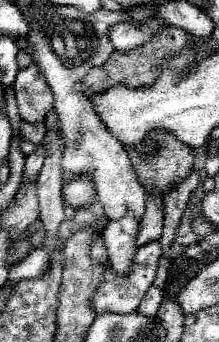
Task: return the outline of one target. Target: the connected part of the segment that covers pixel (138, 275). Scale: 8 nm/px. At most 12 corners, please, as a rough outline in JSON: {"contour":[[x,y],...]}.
{"contour":[[103,239],[89,257],[103,281],[91,299],[97,315],[133,313],[151,287],[159,241],[141,245],[127,275],[117,275]]}

